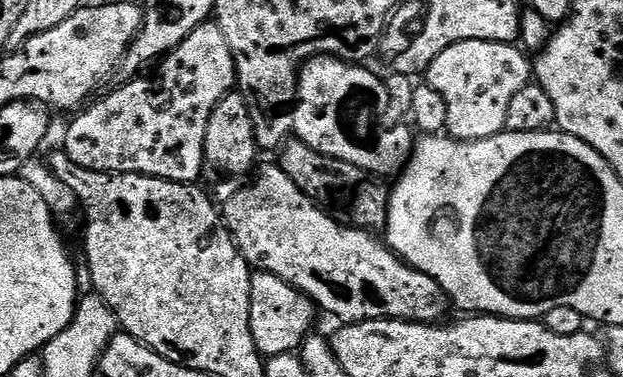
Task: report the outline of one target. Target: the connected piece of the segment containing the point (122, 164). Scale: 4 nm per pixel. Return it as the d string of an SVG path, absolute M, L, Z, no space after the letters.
M216 20L205 21L179 47L165 54L156 69L154 77L141 75L126 81L110 97L76 114L78 117L65 133L63 151L79 167L200 182L201 168L207 165L205 136L209 116L237 84L237 68L231 47L227 47L227 35L223 35Z

